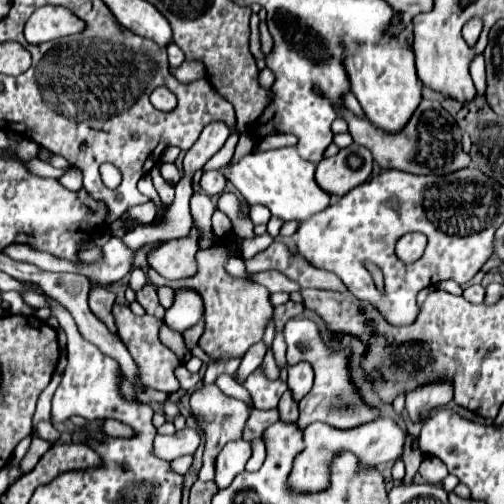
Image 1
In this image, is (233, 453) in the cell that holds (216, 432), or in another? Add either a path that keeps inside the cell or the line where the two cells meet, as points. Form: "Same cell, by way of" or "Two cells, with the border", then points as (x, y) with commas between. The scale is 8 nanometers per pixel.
Two cells, with the border (214, 481), (216, 472), (215, 464), (217, 456), (220, 454), (220, 451), (228, 443), (242, 442)

